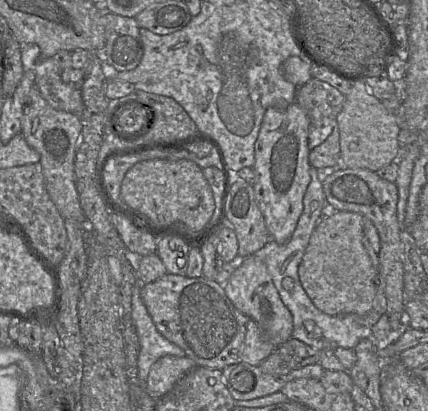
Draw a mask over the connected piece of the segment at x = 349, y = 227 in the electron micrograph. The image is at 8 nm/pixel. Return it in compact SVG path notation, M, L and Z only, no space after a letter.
M328 204L326 211L312 232L299 265L300 282L315 306L324 313L329 315L357 314L362 318L363 325L372 327L382 315L386 314L387 297L385 280L380 273L379 257L377 257L378 269L376 269L363 243L363 215L355 212L330 210Z

